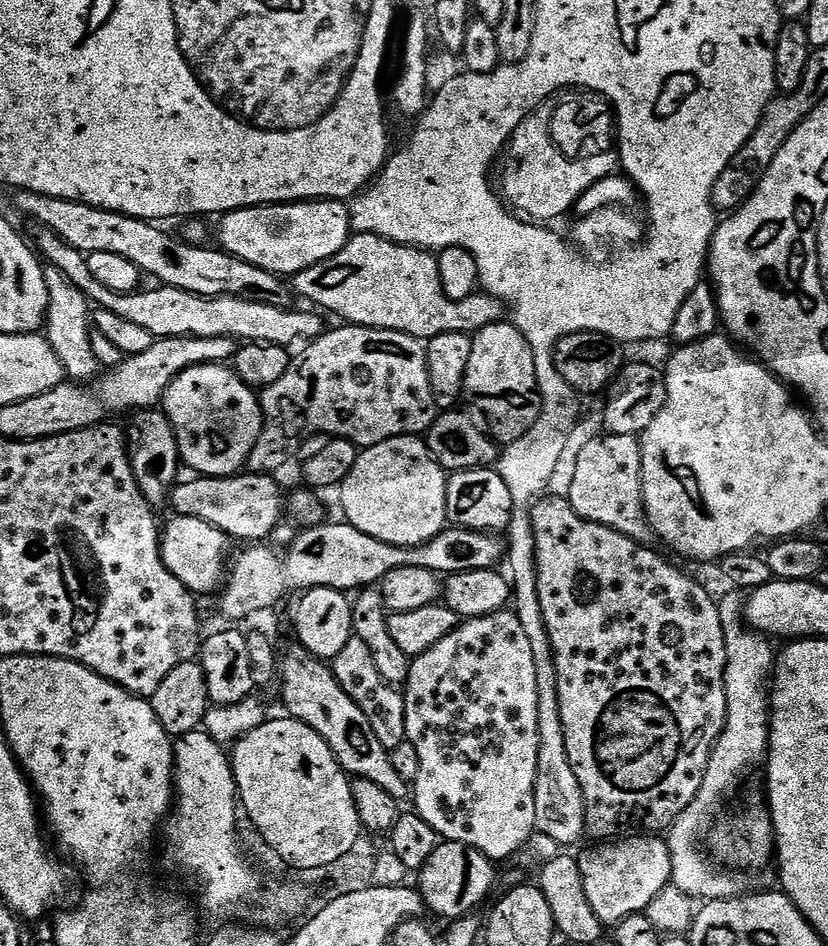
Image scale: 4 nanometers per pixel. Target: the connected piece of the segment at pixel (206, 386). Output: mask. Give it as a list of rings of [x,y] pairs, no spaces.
[[[223,363],[218,364],[202,364],[194,365],[192,368],[186,369],[184,372],[178,374],[172,382],[170,382],[168,388],[164,392],[162,399],[162,411],[165,416],[172,422],[172,430],[176,433],[176,451],[179,459],[184,460],[193,468],[193,473],[202,476],[235,476],[247,465],[248,456],[254,450],[256,440],[260,437],[260,426],[262,423],[262,413],[260,410],[260,402],[257,393],[248,385],[243,384],[239,378],[237,378],[235,371],[231,367],[225,366]]]

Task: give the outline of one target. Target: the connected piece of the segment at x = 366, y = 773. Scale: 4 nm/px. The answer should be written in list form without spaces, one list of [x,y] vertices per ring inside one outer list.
[[[299,642],[291,643],[284,649],[281,647],[278,652],[278,684],[280,682],[280,692],[284,695],[285,706],[288,707],[287,715],[293,720],[301,720],[306,726],[310,726],[310,730],[321,736],[345,772],[361,780],[374,782],[377,786],[382,786],[382,790],[386,790],[386,794],[390,794],[398,802],[403,801],[403,796],[407,792],[409,795],[409,785],[395,774],[389,753],[378,742],[378,738],[374,738],[370,722],[366,722],[366,714],[362,714],[362,710],[358,710],[358,706],[346,694],[346,690],[338,686],[331,667],[325,661],[316,659]]]

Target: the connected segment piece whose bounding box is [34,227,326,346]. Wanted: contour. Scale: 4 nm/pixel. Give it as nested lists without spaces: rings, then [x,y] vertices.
[[[37,227],[35,231],[35,251],[45,261],[48,259],[47,263],[59,270],[97,309],[113,312],[118,314],[118,318],[126,318],[126,322],[142,326],[142,330],[150,330],[153,338],[175,336],[190,336],[194,339],[228,338],[237,342],[292,346],[295,340],[305,339],[304,341],[311,342],[317,336],[324,335],[326,331],[323,320],[325,317],[315,311],[292,312],[291,307],[275,308],[229,296],[199,296],[167,286],[152,286],[156,288],[148,289],[145,287],[135,292],[106,290],[106,286],[102,286],[102,282],[98,282],[94,274],[90,274],[88,257],[85,253],[79,252],[74,246],[58,238],[58,234],[54,234],[49,228]]]

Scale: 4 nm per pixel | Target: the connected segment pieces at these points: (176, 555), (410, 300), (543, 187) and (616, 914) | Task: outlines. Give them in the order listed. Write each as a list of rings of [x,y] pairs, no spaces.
[[[173,515],[168,525],[160,532],[160,558],[166,570],[193,595],[213,594],[221,587],[226,574],[226,550],[229,537],[200,518]]]
[[[356,234],[326,262],[310,266],[291,277],[290,288],[325,313],[337,312],[341,321],[358,328],[405,332],[427,342],[438,334],[475,334],[501,319],[502,305],[487,294],[473,294],[465,300],[446,300],[438,274],[438,262],[431,251],[407,248],[374,234]]]
[[[543,103],[539,107],[535,109],[535,111],[531,112],[530,115],[528,115],[520,124],[518,127],[515,128],[515,132],[512,135],[511,139],[509,140],[508,147],[505,151],[503,160],[504,164],[502,166],[502,174],[500,176],[500,184],[498,180],[498,188],[499,191],[501,192],[501,195],[503,196],[503,199],[507,202],[507,205],[509,207],[512,207],[517,213],[520,213],[523,217],[526,217],[527,219],[536,221],[537,223],[540,224],[546,224],[549,222],[554,222],[554,214],[558,214],[558,212],[561,212],[561,214],[566,216],[564,213],[564,208],[566,206],[571,206],[572,208],[575,207],[574,203],[574,198],[581,198],[582,194],[586,192],[590,188],[590,186],[594,186],[595,182],[601,181],[602,178],[608,177],[610,175],[613,175],[616,171],[617,168],[619,167],[619,159],[617,156],[617,153],[615,151],[609,151],[606,153],[602,153],[600,155],[596,155],[594,157],[586,157],[586,158],[577,158],[577,159],[572,159],[568,158],[564,155],[561,154],[559,149],[555,147],[551,140],[551,136],[549,134],[549,120],[550,120],[550,115],[551,115],[551,105],[549,103]]]
[[[634,834],[602,842],[577,855],[584,896],[605,927],[643,913],[671,883],[672,863],[667,841],[656,834]]]

